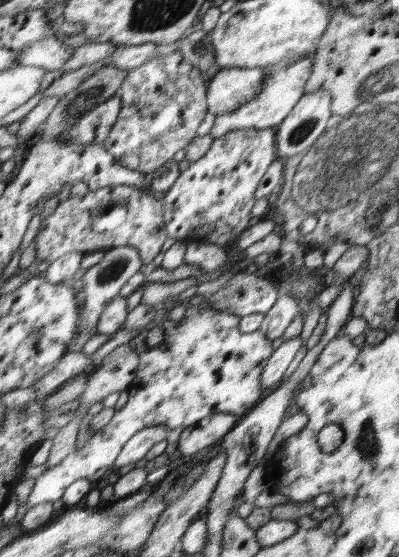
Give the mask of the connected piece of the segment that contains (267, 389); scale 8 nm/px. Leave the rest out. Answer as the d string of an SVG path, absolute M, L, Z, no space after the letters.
M300 336L284 341L279 348L273 350L261 374L263 397L275 390L286 376L291 362L297 362L297 352L302 348Z

